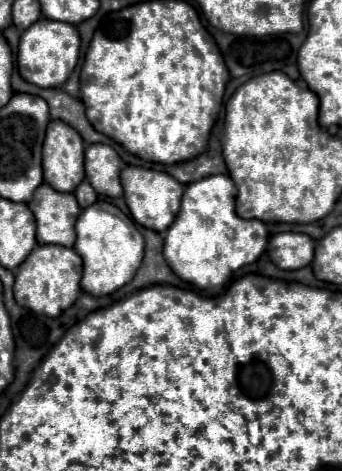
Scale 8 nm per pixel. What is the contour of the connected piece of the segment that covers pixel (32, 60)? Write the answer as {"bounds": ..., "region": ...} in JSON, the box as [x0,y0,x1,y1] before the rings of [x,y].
{"bounds":[16,17,80,87],"region":[[[42,17],[34,25],[30,25],[20,37],[16,55],[18,73],[22,75],[24,81],[34,83],[38,87],[60,87],[74,71],[78,55],[80,55],[80,35],[76,27],[64,25],[60,21],[48,21]]]}

